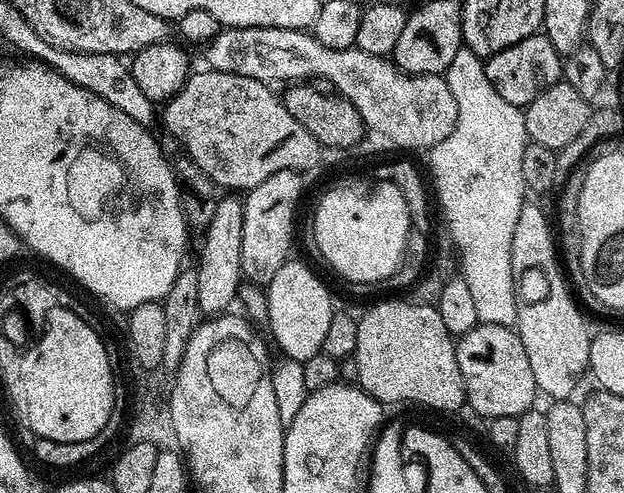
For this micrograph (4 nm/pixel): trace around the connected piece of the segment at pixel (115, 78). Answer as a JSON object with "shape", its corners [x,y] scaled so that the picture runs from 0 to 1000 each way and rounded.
{"shape":[[[79,89],[79,108],[72,108],[67,130],[79,132],[95,144],[111,166],[120,168],[135,181],[171,201],[175,213],[188,215],[197,223],[200,233],[208,233],[210,241],[232,260],[240,260],[244,247],[250,247],[252,229],[248,209],[236,201],[216,166],[212,142],[205,130],[189,110],[165,105],[111,105],[91,99],[85,89]]]}

